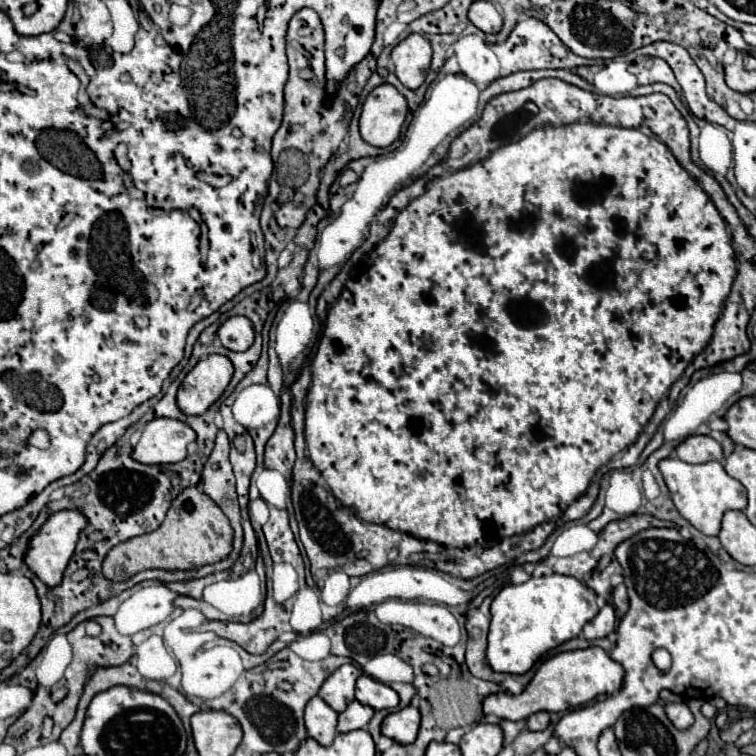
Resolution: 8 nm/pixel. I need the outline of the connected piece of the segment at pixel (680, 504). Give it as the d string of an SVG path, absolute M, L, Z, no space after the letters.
M669 456L659 462L659 470L669 488L669 496L677 506L679 514L689 520L699 532L707 536L717 536L721 528L721 516L727 510L743 510L747 506L747 492L741 482L731 478L723 464L713 460L705 464L687 464L675 456Z

